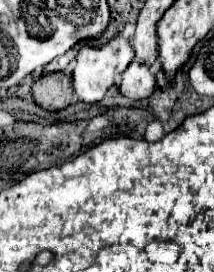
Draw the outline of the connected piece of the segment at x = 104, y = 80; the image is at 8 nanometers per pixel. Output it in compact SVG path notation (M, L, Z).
M116 36L112 42L108 42L102 48L82 46L76 56L76 68L72 72L72 88L74 88L74 96L78 98L78 102L84 102L84 104L100 102L104 94L108 92L108 88L116 82L118 74L122 74L128 68L132 58L134 58L132 46L124 36Z

